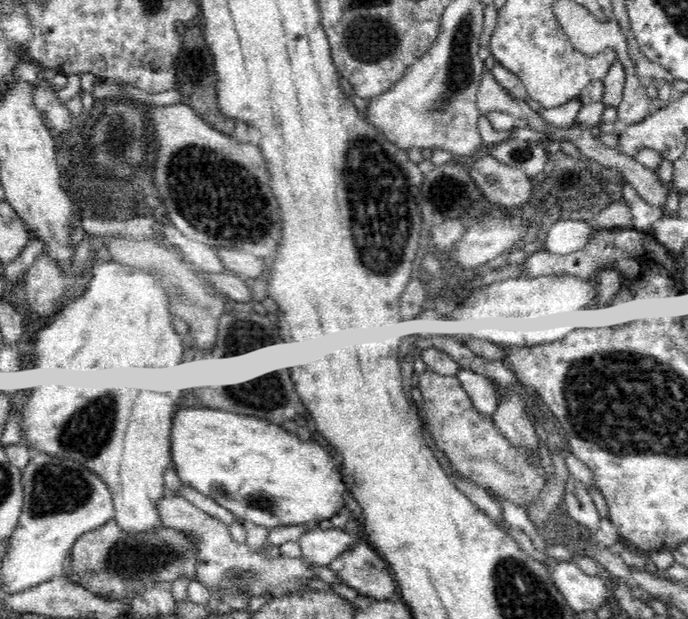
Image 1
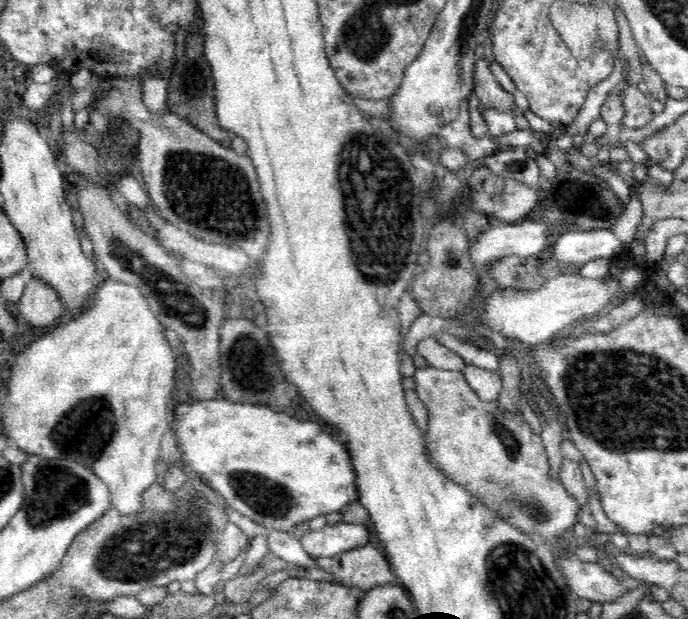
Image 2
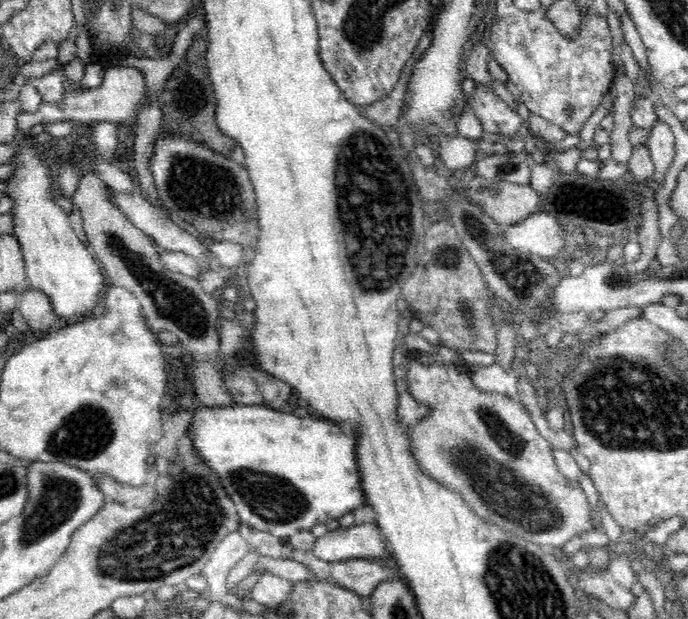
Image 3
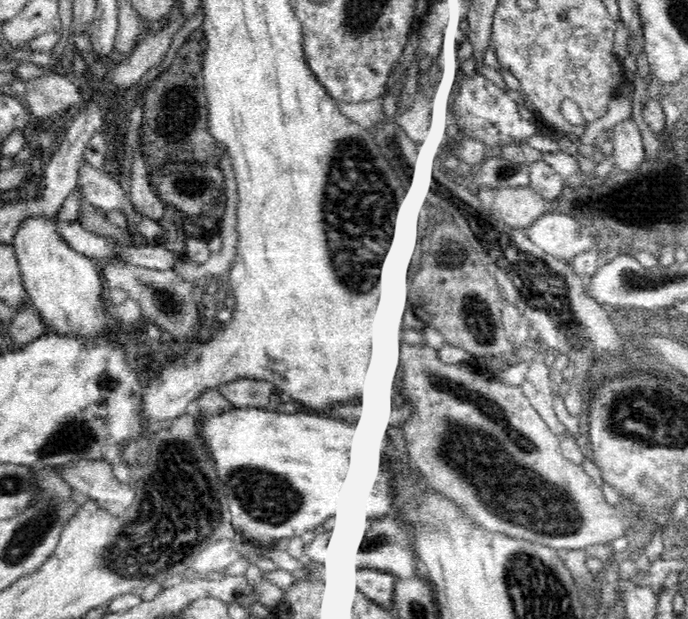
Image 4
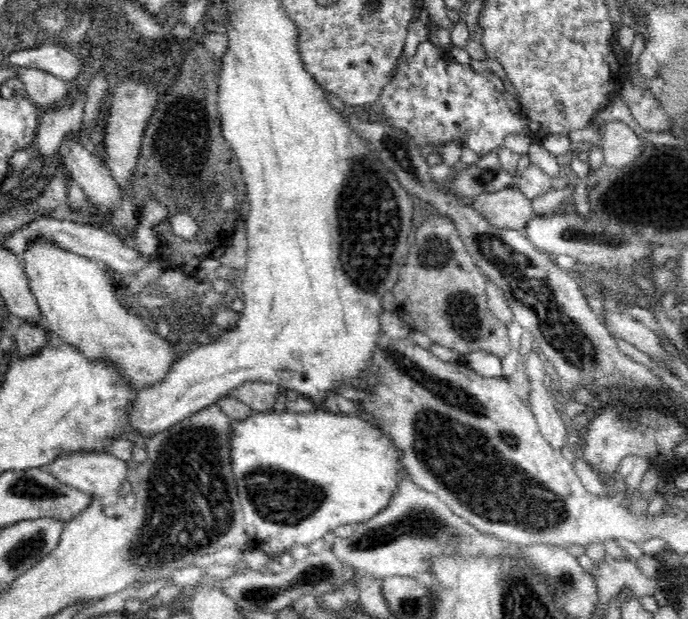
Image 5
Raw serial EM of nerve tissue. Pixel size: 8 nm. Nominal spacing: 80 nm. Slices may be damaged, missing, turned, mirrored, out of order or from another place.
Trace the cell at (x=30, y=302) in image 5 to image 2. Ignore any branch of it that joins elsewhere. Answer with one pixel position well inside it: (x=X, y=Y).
(x=4, y=253)

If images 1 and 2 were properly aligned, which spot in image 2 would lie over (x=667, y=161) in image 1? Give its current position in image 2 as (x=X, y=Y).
(x=668, y=174)

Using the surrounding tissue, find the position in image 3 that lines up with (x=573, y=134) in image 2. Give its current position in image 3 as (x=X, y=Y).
(x=573, y=134)

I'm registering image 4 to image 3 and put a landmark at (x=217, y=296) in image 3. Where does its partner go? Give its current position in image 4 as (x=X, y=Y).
(x=205, y=295)

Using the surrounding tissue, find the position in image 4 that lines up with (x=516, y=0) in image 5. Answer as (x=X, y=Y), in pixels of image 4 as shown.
(x=520, y=0)

